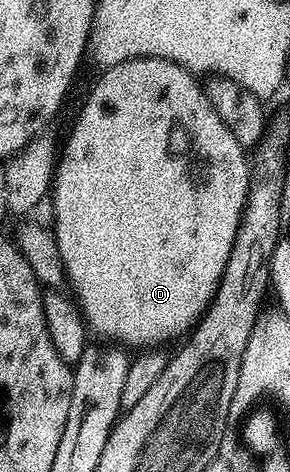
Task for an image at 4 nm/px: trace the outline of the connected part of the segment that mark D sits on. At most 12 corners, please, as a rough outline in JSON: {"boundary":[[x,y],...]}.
{"boundary":[[103,68],[55,163],[93,336],[212,304],[250,159],[201,80]]}

